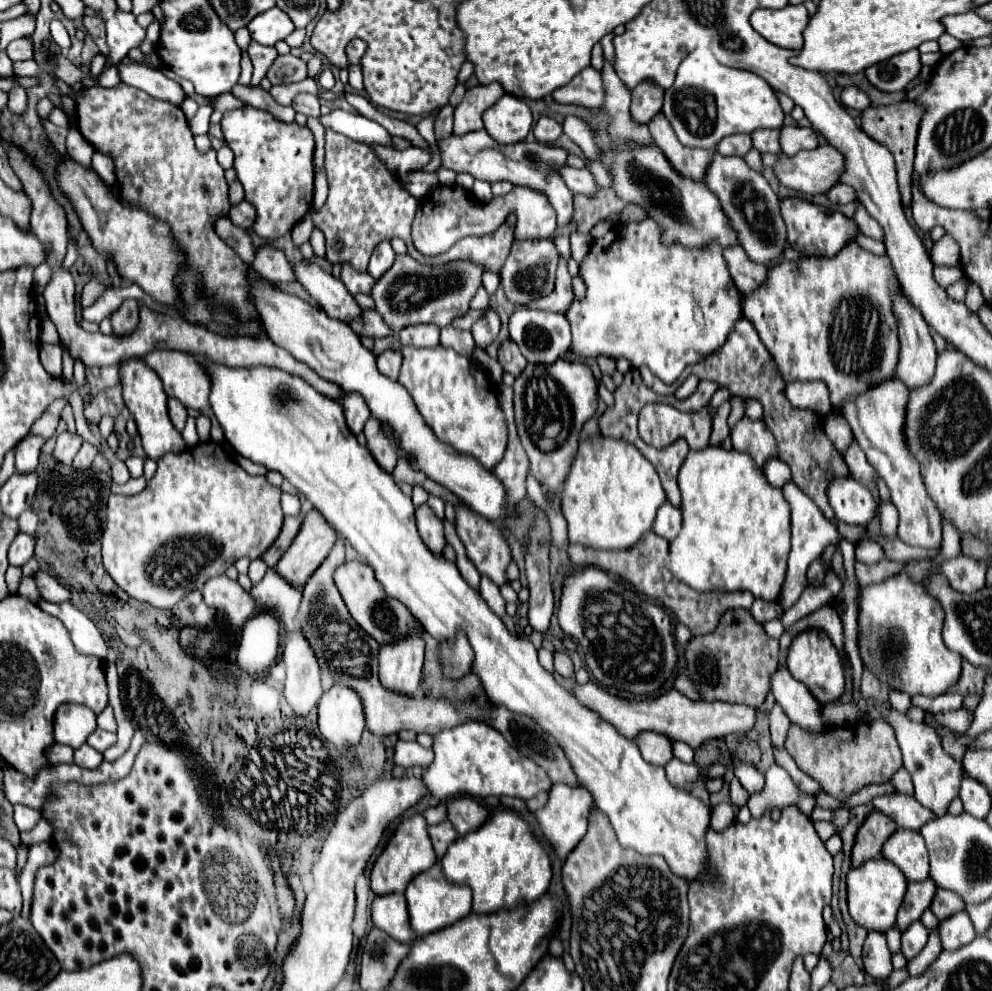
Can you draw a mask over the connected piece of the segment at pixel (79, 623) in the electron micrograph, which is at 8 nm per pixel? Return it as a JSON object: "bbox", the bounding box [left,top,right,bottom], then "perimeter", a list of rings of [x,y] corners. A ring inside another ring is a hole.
{"bbox":[38,599,108,659],"perimeter":[[[41,599],[38,606],[64,623],[64,627],[70,633],[70,639],[72,639],[78,653],[96,655],[100,659],[108,657],[106,639],[100,635],[96,625],[82,611],[78,611],[72,603],[56,605],[56,603],[48,603],[45,599]]]}

